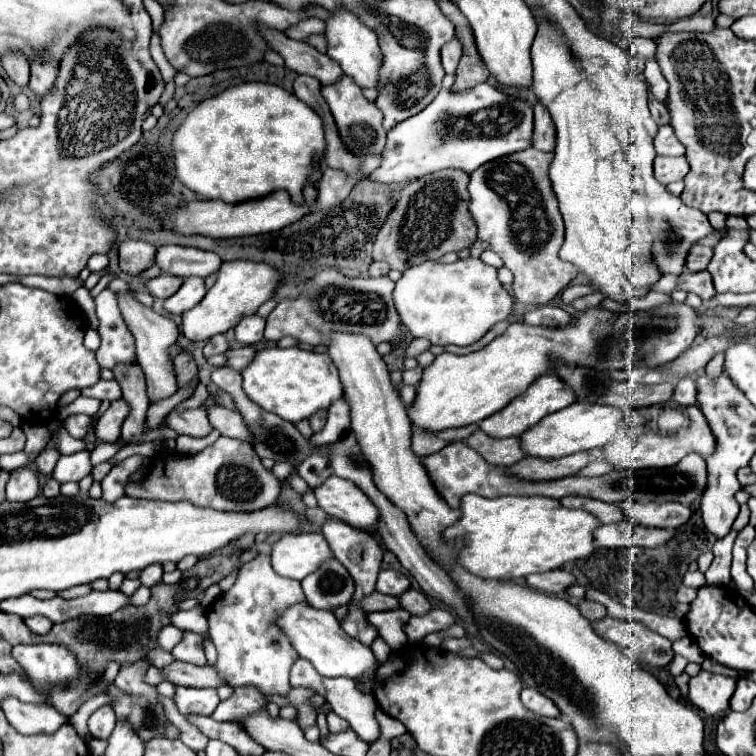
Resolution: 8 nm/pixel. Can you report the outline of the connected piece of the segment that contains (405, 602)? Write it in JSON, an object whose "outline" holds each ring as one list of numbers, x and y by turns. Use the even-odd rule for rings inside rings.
{"outline":[[409,589,405,595,399,597,399,601,401,601,403,609,407,609,411,615,417,615,417,617,431,611,429,599,421,591,415,591,415,589]]}

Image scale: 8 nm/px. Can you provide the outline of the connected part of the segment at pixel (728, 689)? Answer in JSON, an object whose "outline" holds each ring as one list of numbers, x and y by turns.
{"outline":[[701,671,689,681,689,701,703,709,707,716,716,716,729,709,737,679]]}

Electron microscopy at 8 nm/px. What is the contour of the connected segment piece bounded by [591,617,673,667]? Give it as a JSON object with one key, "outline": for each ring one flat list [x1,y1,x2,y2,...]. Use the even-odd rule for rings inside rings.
{"outline":[[603,617,591,625,599,637,615,643,621,653,637,663,649,667,667,667,673,657,671,641,637,621]]}

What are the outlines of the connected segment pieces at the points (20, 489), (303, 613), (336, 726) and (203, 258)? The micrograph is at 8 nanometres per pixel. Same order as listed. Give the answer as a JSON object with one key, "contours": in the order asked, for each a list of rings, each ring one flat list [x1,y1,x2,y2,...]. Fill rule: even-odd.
{"contours":[[[21,467,11,471,7,481,7,499,9,501,29,501,39,495,37,471,31,467]],[[293,605,281,615,281,629,289,633,293,647,301,655,301,659,311,661,311,665,325,677,349,677,359,679,365,673,375,673,379,667,377,657,373,655,371,647,363,645,361,641,349,637,337,623,335,615,329,611,317,611,311,605]],[[329,711,327,713,327,725,329,725,329,731,331,733,339,733,339,731,345,731,349,727,349,723,345,719,341,719,337,713]],[[163,245,155,253,155,265,175,277,207,277,215,273,221,265,221,259,213,251,203,251,197,247,179,247,179,245]]]}

